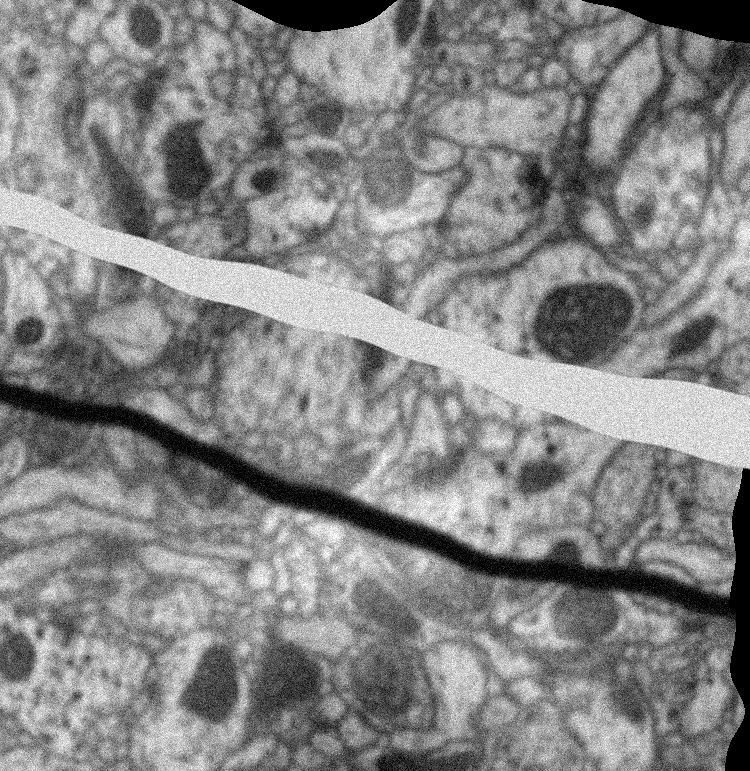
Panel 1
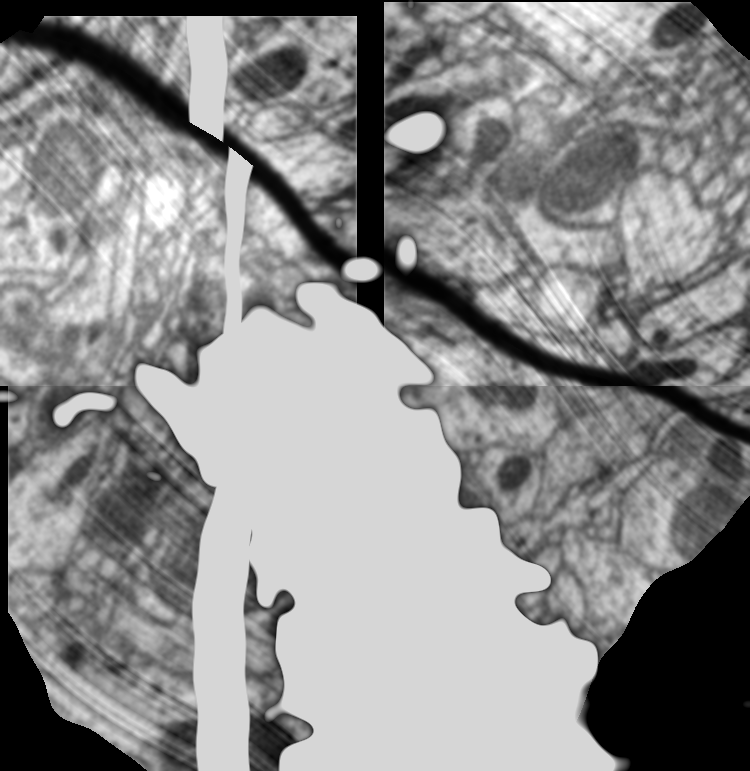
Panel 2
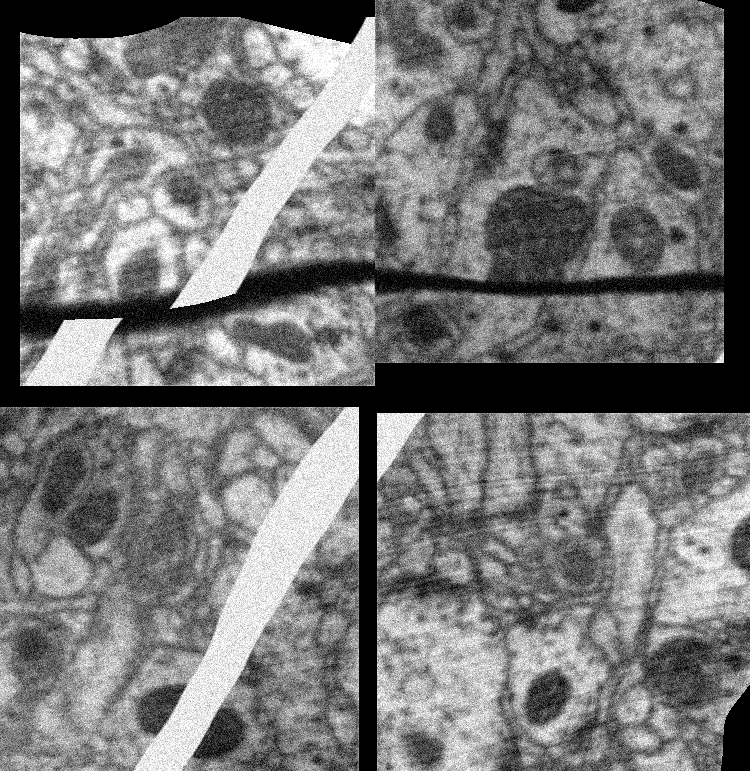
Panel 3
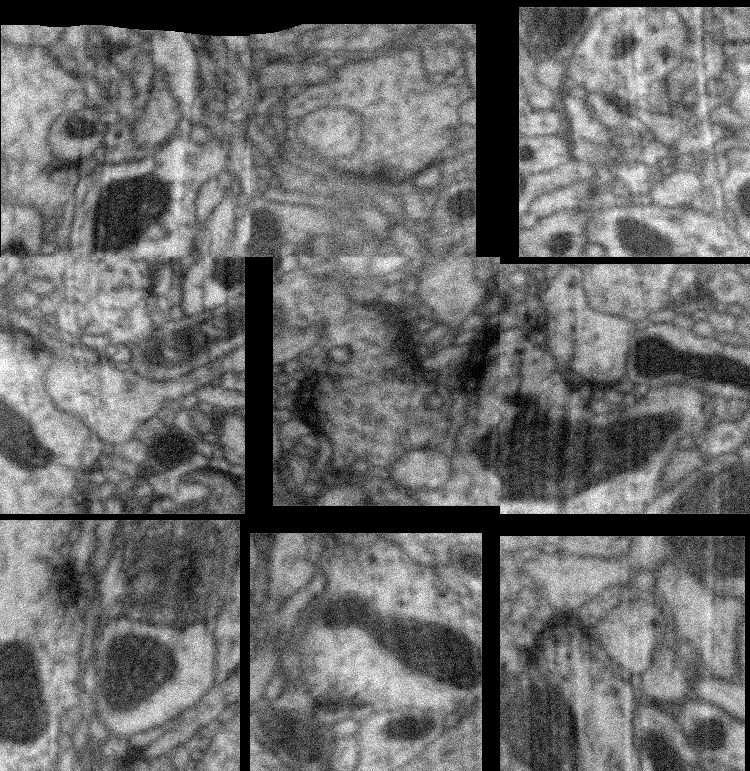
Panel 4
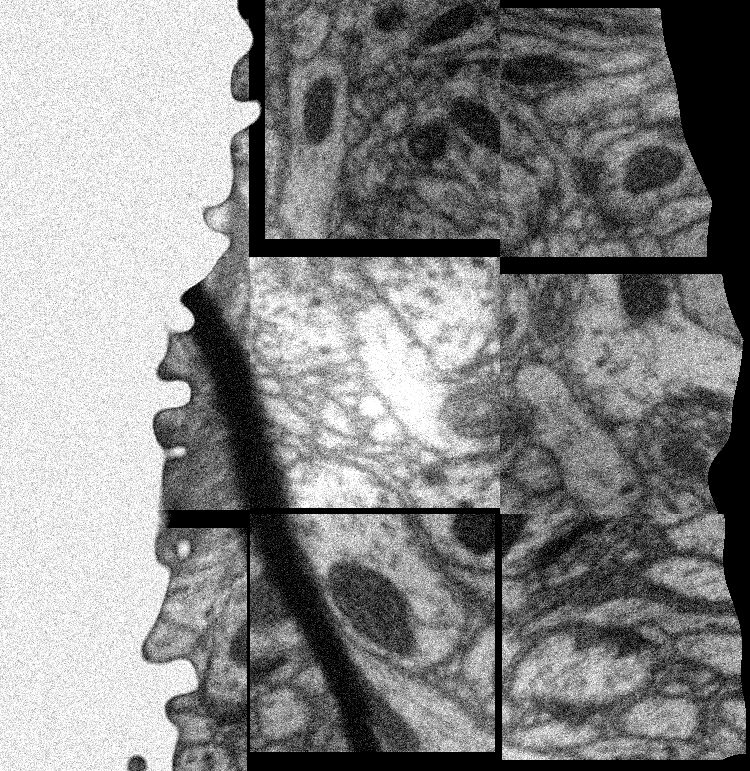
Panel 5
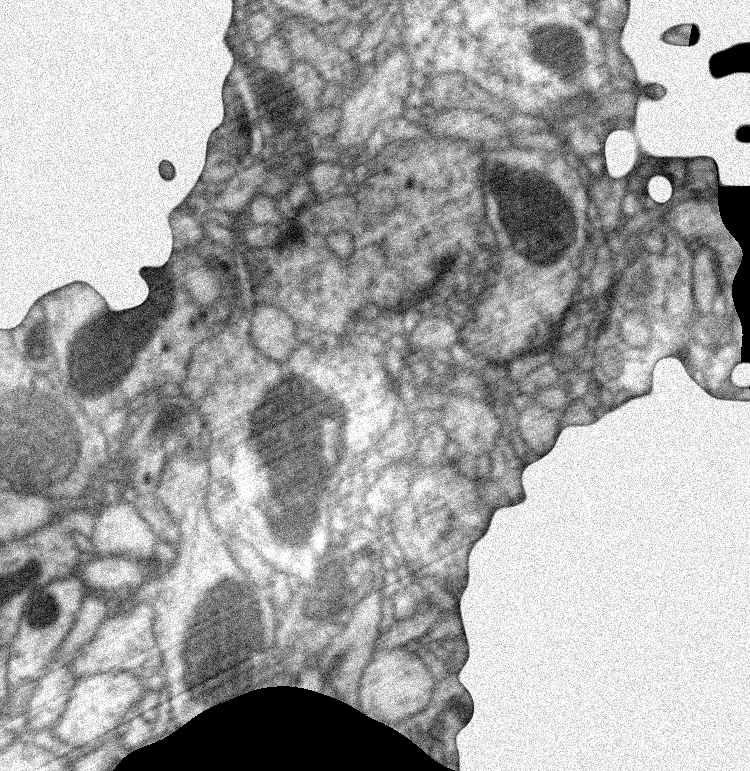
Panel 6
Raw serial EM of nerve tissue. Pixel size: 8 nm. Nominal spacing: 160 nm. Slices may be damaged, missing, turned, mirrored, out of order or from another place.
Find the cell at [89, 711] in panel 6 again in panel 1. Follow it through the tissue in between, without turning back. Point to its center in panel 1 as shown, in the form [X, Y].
[491, 118]

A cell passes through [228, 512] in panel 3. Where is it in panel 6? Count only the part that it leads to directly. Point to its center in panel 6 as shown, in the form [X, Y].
[273, 334]

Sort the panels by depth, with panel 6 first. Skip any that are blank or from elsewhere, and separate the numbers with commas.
6, 4, 2, 1, 5, 3

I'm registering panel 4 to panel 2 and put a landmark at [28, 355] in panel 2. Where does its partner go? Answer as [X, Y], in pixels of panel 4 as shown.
[200, 305]

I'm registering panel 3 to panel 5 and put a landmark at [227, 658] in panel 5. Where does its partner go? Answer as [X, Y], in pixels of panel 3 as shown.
[149, 710]

